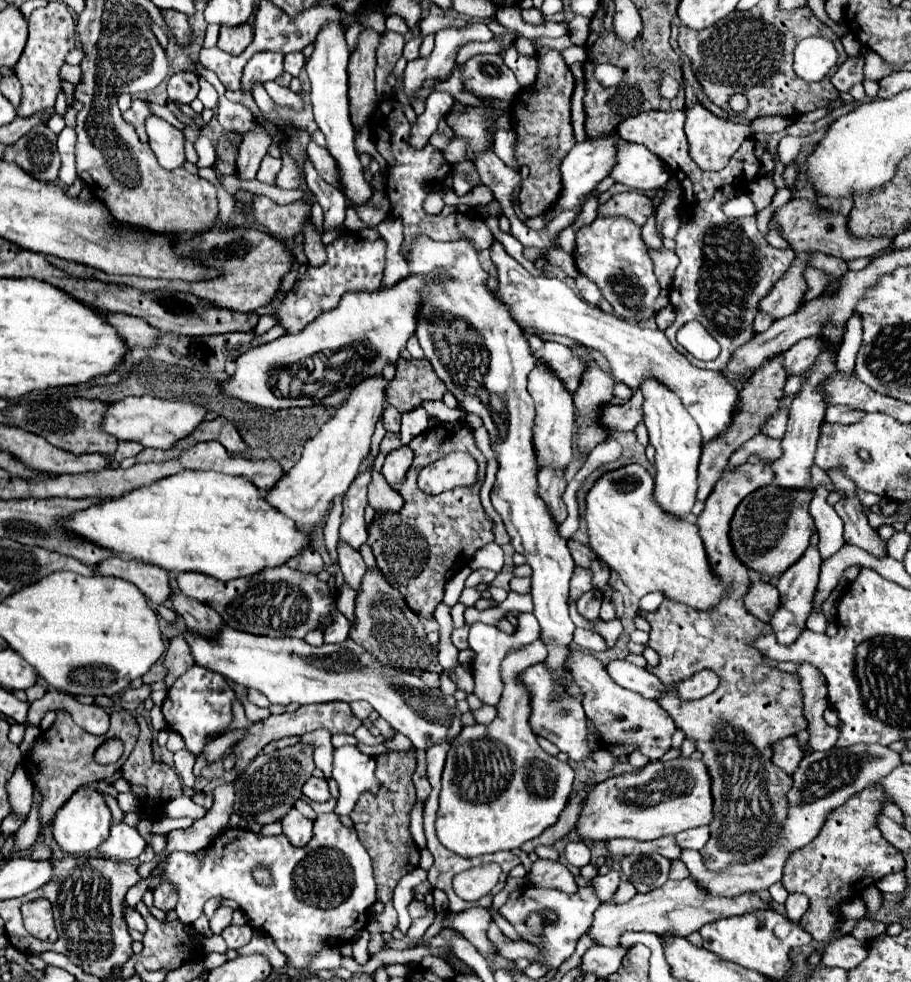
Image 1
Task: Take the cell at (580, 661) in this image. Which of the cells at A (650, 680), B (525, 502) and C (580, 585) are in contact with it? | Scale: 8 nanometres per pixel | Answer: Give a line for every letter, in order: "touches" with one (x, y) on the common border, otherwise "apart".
A: touches (626, 688)
B: touches (567, 664)
C: apart

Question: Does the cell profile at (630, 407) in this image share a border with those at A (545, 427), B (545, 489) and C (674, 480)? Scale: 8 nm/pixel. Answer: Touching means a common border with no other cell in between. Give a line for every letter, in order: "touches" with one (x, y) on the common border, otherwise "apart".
A: apart
B: apart
C: touches (642, 404)

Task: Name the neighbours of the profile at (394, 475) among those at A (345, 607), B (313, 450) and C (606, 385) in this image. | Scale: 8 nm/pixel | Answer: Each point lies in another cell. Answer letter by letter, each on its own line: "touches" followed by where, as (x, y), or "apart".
A: apart
B: apart
C: apart

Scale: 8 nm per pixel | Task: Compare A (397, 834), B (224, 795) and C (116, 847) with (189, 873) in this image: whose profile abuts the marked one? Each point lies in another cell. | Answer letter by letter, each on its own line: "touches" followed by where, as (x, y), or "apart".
A: touches (371, 860)
B: touches (175, 851)
C: apart

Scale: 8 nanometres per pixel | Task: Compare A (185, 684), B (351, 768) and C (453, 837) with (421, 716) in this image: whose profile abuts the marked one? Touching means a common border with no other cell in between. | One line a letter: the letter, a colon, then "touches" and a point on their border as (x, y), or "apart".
A: touches (210, 669)
B: apart
C: touches (457, 733)

